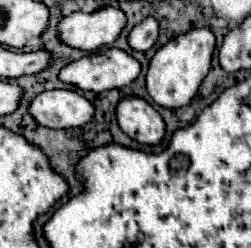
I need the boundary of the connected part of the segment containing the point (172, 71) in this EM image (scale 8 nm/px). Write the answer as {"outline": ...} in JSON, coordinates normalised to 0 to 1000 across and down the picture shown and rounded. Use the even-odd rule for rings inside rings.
{"outline":[[[833,113],[753,121],[705,161],[681,161],[610,226],[586,282],[586,371],[618,403],[618,419],[649,435],[721,435],[745,427],[793,371],[809,315],[841,274],[841,234],[857,202],[857,145]]]}

